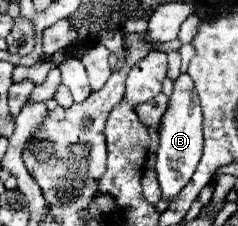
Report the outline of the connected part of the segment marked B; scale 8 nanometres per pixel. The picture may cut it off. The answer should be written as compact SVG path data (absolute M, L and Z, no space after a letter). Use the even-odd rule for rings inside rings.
M182 74L174 80L174 92L168 98L168 108L160 120L158 136L160 136L160 148L156 154L155 166L157 179L162 188L162 198L174 200L192 178L202 156L202 110L200 100L196 96L196 88L188 74ZM164 180L180 180L180 184Z

